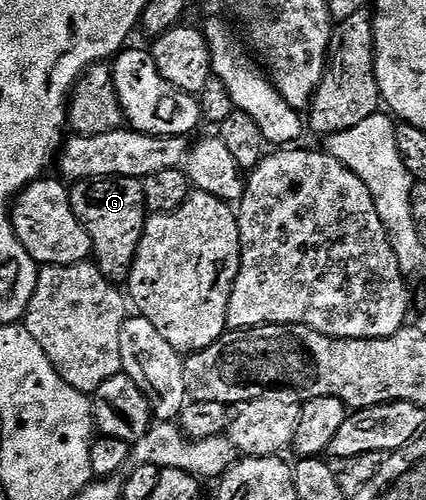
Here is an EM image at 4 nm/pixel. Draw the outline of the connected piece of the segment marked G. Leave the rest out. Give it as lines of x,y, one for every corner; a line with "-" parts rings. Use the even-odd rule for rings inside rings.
93,178
90,182
77,182
69,189
70,204
74,208
74,216
80,218
80,225
92,241
91,257
95,266
113,284
127,283
134,256
138,252
138,244
142,240
142,232
146,221
142,181
138,178

